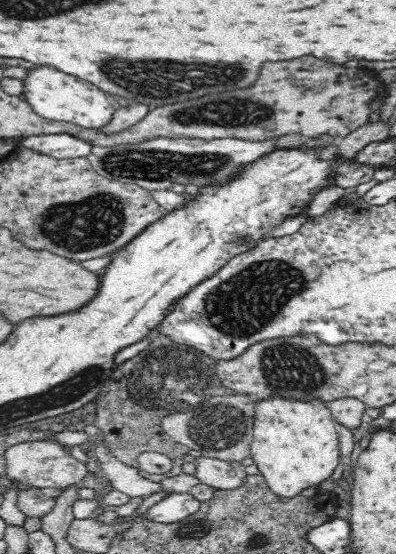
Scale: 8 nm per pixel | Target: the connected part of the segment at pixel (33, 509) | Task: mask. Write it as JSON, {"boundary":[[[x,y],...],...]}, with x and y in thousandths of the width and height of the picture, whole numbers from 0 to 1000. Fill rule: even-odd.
{"boundary":[[[63,879],[63,883],[51,883],[43,892],[40,913],[66,935],[73,931],[109,933],[129,924],[141,897],[154,888],[154,883],[121,883],[121,879],[111,883]]]}

